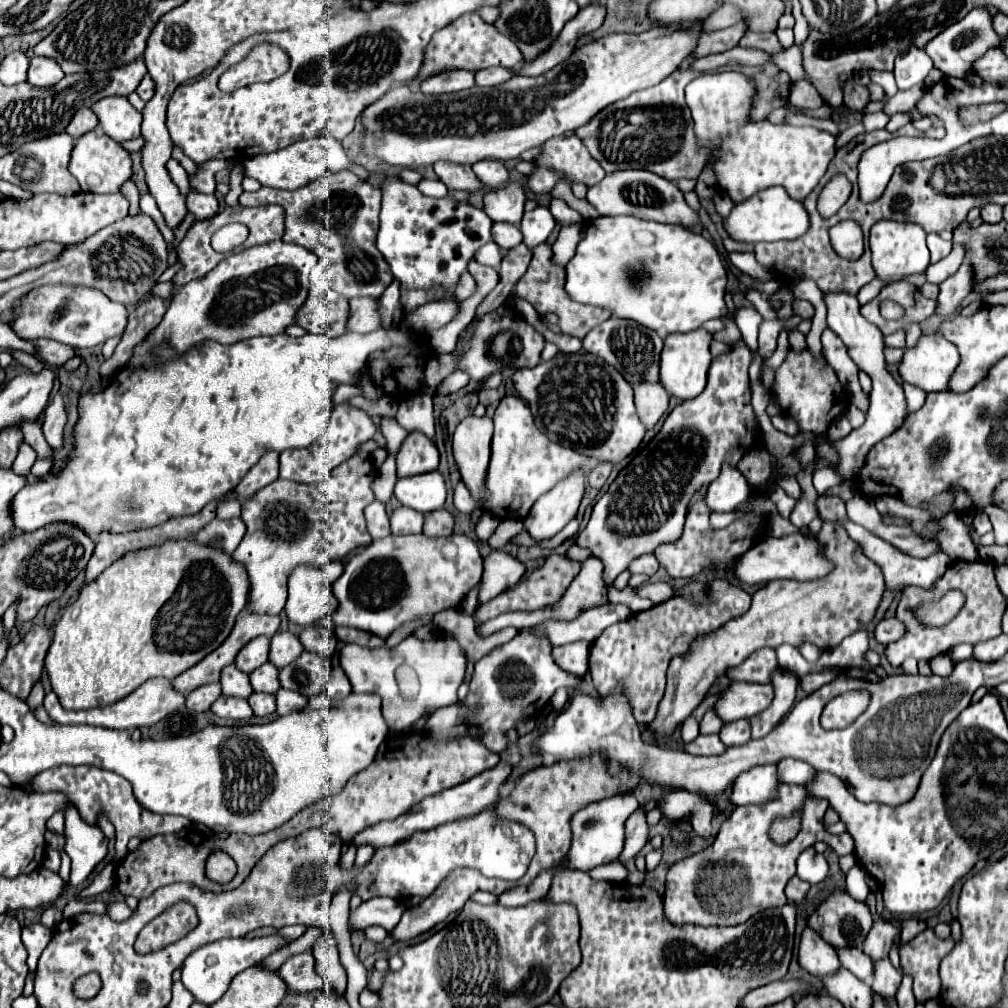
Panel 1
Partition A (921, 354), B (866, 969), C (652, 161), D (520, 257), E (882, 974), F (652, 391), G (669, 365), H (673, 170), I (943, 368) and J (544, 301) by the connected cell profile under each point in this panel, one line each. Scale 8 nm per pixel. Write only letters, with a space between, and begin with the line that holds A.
A I
B
C H
D
E
F
G
J

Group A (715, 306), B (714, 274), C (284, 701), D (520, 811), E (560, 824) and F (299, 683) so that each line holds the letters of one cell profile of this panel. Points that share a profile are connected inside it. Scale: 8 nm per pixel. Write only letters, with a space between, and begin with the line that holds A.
A B
C
D E
F

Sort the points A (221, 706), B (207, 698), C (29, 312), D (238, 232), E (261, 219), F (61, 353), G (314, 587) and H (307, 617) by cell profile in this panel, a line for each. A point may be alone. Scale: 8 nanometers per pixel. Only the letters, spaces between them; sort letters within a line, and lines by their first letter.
A
B
C
D
E
F
G H

